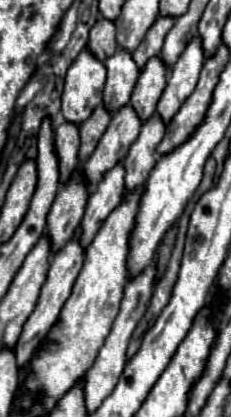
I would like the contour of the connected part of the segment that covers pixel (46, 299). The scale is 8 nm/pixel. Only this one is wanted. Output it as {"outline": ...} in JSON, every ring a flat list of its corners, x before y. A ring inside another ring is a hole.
{"outline":[[76,230,74,238,52,258,52,266,48,270,44,290,40,290,40,302,36,302,36,310,32,312,32,318,28,318,28,322,24,322,24,330,20,332,20,338,16,342,16,364,18,364,18,368,28,366,28,362,32,360,32,350,36,350,36,346,40,346,40,342,44,340,48,330,54,326,64,302,68,300,68,296,72,292,74,280,76,280,76,276,84,264,84,250,78,244,78,236,80,236,80,230]]}

